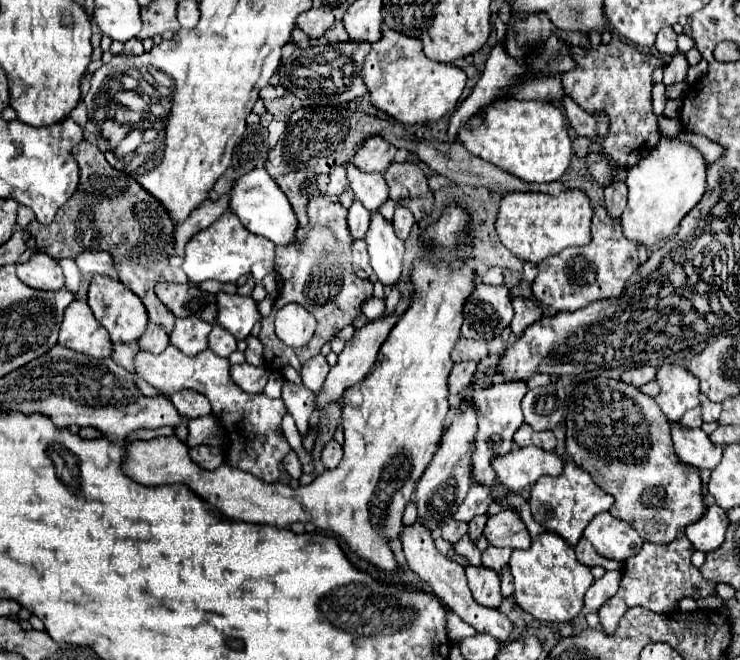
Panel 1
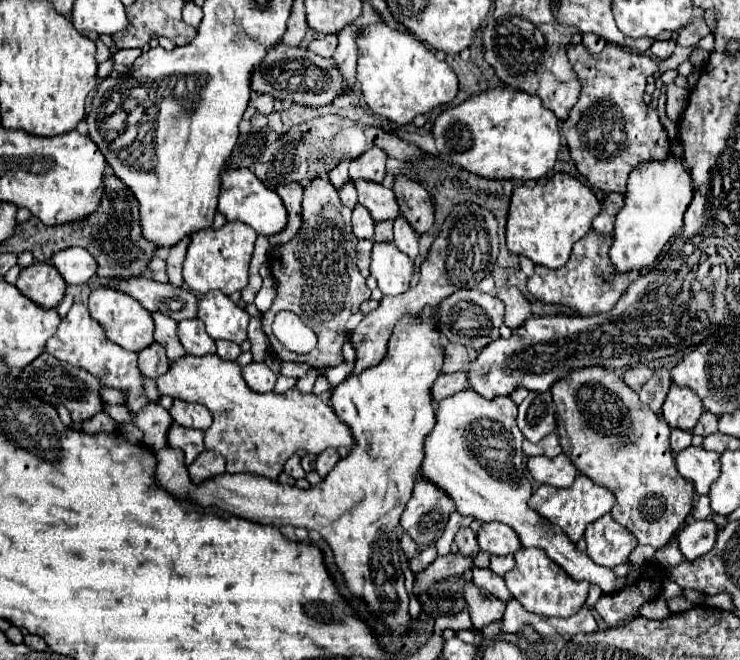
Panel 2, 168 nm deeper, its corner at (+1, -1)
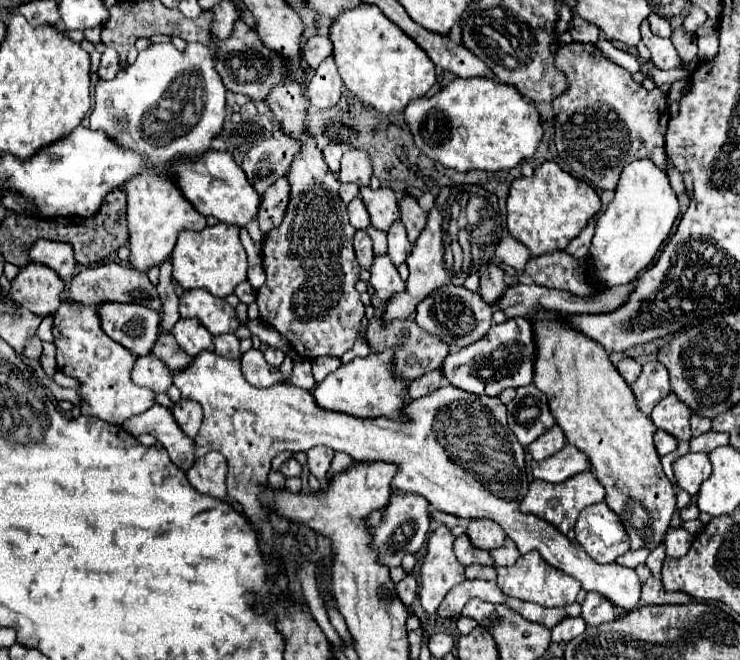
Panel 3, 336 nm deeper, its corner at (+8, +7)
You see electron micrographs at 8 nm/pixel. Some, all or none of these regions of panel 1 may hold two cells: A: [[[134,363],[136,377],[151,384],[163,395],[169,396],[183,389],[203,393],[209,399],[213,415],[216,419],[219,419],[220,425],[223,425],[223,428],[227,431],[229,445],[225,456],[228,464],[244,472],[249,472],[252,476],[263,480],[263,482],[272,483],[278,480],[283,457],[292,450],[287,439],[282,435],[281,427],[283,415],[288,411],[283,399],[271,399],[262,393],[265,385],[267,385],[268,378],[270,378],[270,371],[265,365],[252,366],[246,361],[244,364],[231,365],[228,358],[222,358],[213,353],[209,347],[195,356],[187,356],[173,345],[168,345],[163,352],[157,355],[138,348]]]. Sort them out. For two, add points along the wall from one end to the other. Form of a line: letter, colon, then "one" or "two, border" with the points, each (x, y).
A: two, border (232, 365), (229, 368), (229, 377), (238, 387), (249, 394), (262, 393)

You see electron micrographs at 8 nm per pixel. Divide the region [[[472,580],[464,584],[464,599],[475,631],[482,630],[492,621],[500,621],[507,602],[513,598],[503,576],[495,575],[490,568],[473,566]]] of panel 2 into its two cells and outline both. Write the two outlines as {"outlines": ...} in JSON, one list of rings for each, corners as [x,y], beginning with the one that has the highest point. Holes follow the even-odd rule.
{"outlines":[[[[473,566],[471,570],[473,571],[471,581],[477,584],[477,587],[489,592],[494,597],[500,599],[500,601],[504,601],[504,603],[511,601],[513,596],[508,587],[506,587],[503,576],[495,575],[494,572],[490,571],[490,568]]],[[[471,580],[464,584],[463,594],[475,631],[480,632],[483,627],[486,627],[492,621],[502,620],[507,603],[477,587],[477,584],[474,584]]]]}

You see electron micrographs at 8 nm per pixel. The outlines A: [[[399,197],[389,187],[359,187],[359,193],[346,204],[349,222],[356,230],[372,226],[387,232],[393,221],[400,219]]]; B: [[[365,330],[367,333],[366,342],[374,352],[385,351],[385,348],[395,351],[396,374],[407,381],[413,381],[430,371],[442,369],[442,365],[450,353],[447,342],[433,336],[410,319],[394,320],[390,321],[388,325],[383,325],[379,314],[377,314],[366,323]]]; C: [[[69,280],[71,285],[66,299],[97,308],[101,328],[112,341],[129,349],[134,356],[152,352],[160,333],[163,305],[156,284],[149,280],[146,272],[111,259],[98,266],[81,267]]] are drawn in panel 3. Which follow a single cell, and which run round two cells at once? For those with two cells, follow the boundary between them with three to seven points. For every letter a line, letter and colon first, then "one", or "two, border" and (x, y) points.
A: two, border (358, 193), (368, 213), (370, 225)
B: one
C: two, border (95, 307), (105, 300), (115, 300), (143, 304), (159, 313)

